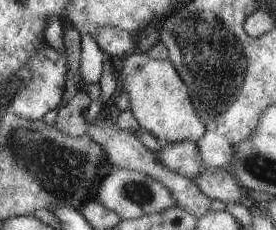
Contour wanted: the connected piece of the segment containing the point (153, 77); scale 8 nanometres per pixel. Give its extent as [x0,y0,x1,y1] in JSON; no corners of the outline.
[119,51,205,144]

